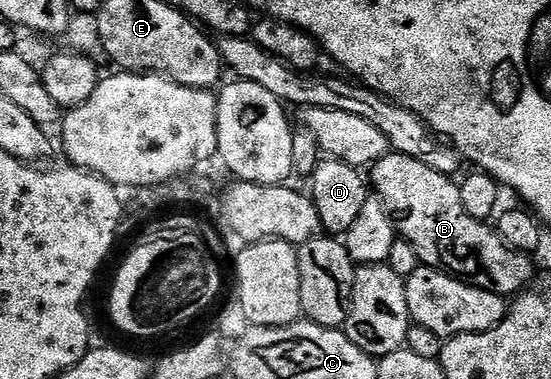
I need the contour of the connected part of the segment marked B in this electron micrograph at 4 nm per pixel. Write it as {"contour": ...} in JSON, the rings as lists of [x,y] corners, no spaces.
{"contour":[[[390,151],[371,166],[371,185],[392,217],[396,232],[413,244],[420,264],[444,269],[471,285],[502,295],[516,295],[532,282],[532,260],[510,249],[489,221],[467,215],[460,184],[450,174],[435,171],[411,155]]]}

